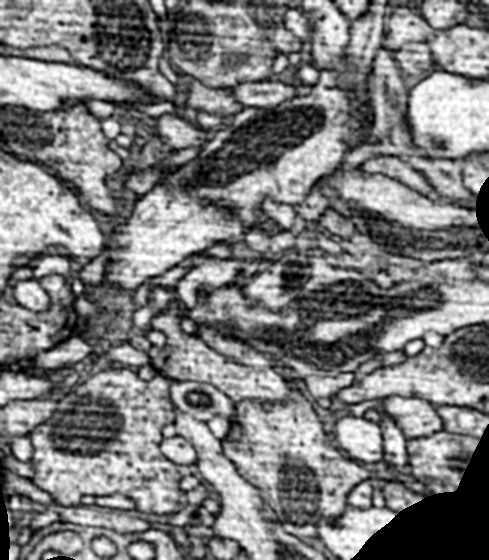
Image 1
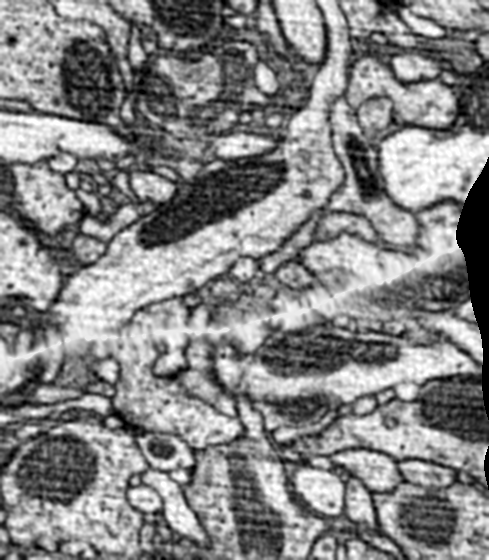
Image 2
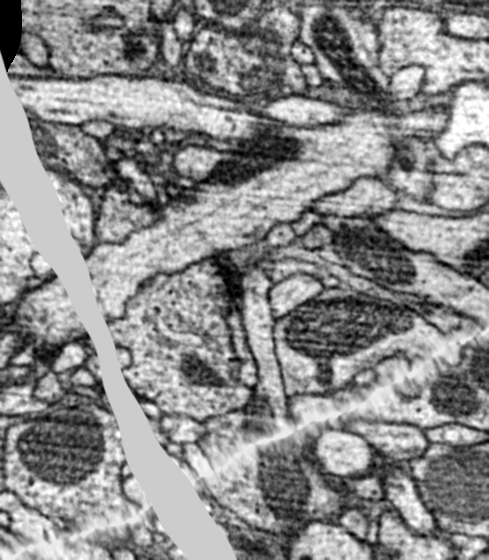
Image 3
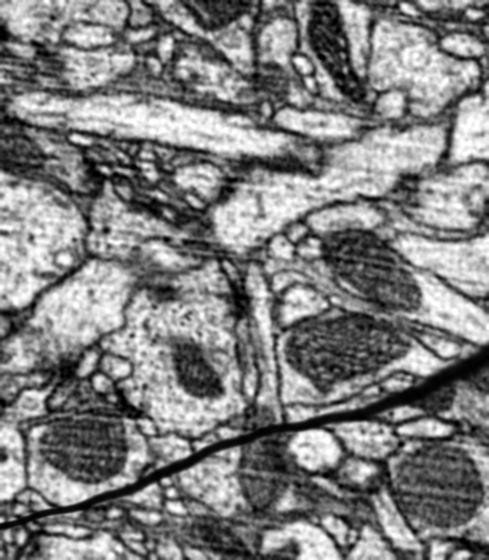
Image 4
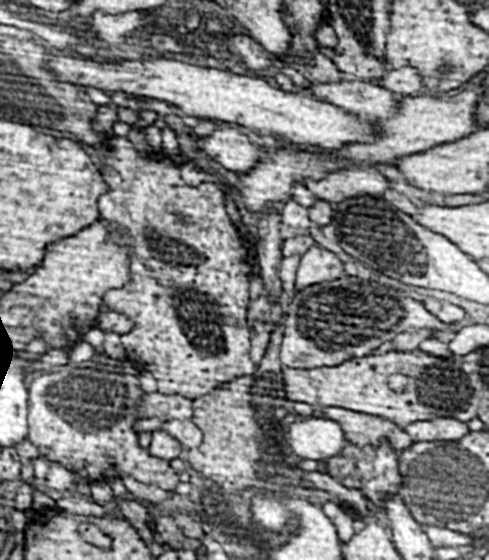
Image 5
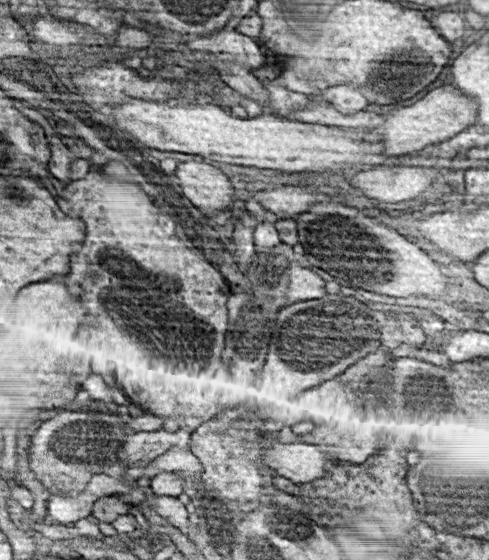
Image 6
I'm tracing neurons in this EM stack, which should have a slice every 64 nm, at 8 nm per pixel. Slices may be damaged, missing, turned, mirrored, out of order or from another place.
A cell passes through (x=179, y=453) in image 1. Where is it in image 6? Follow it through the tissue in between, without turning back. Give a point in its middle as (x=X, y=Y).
(x=165, y=485)

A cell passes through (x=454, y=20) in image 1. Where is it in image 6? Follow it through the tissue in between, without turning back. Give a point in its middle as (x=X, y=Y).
(x=452, y=27)

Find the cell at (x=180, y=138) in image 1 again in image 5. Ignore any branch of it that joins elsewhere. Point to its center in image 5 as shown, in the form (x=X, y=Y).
(x=232, y=149)

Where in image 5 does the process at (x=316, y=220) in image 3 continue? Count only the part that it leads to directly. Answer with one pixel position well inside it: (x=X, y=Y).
(x=300, y=194)

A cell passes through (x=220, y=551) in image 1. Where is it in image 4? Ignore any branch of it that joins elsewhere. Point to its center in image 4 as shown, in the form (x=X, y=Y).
(x=172, y=555)

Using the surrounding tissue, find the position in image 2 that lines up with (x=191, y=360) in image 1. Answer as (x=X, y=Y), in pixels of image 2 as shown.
(x=159, y=408)

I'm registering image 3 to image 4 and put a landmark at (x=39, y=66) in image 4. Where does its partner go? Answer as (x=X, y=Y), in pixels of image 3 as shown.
(x=49, y=54)

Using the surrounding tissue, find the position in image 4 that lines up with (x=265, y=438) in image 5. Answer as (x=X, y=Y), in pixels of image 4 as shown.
(x=255, y=452)

